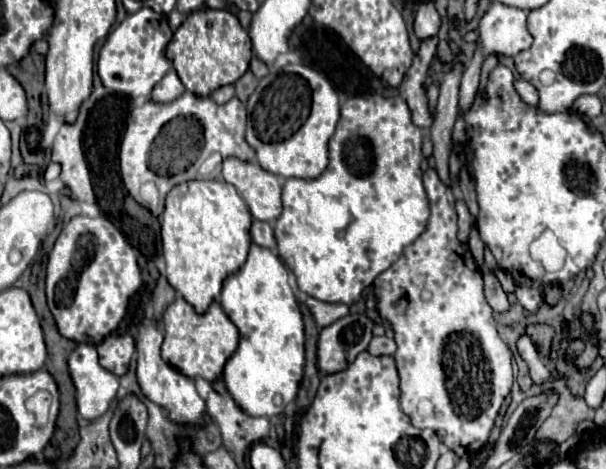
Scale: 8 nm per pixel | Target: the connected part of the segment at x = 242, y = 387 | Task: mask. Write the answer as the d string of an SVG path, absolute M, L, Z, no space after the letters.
M252 243L246 263L226 277L220 303L240 333L238 347L222 371L228 393L250 417L280 415L296 399L304 375L302 313L280 257L272 249Z

